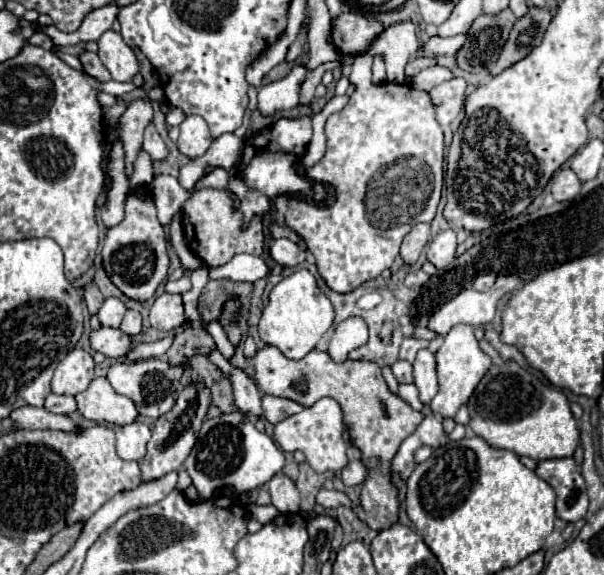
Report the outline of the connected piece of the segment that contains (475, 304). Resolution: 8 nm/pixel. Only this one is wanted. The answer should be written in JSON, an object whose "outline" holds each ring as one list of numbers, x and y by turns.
{"outline":[[511,272,505,276,497,276,495,284,487,292,479,292,475,288,461,290,429,318,429,328,445,336,455,324,483,326,495,318,501,296,517,290,523,282,525,280,517,272]]}

